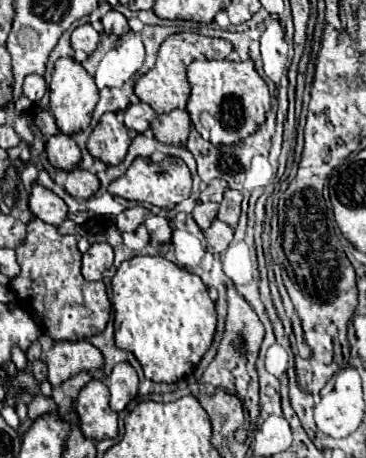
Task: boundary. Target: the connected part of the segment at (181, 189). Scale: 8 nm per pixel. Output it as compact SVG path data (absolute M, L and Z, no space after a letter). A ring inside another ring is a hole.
M137 157L131 163L131 167L127 169L127 173L111 183L109 191L113 195L123 197L123 199L131 199L131 201L139 201L139 203L151 203L151 205L157 205L161 209L173 209L177 203L181 203L185 197L189 197L189 193L191 193L191 173L181 159L171 159L171 173L169 173L161 165L157 165L149 159Z

